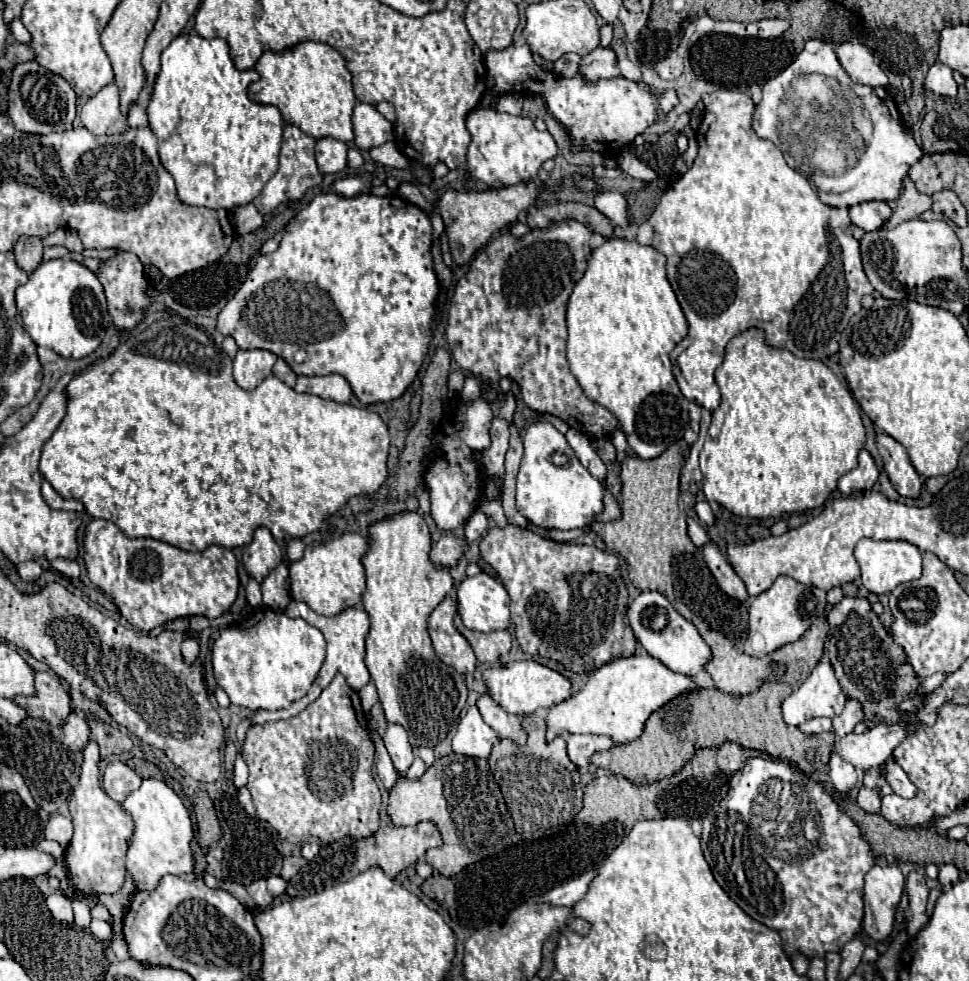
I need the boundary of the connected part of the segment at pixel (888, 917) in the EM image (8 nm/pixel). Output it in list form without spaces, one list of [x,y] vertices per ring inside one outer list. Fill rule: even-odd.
[[[875,865],[865,875],[865,919],[863,931],[873,941],[885,941],[895,925],[895,911],[903,895],[903,873],[899,867]]]

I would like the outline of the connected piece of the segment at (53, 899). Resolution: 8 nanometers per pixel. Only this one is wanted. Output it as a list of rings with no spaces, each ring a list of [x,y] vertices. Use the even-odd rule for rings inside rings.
[[[55,891],[55,893],[51,893],[47,897],[47,909],[51,909],[51,915],[57,921],[73,921],[71,903],[69,903],[69,899],[61,891]]]

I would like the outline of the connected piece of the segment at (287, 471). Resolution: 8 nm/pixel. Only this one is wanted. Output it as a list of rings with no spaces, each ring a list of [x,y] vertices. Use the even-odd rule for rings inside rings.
[[[177,317],[167,321],[153,323],[143,333],[129,335],[111,357],[91,365],[85,373],[77,375],[65,387],[69,403],[67,415],[53,433],[53,437],[45,443],[41,453],[39,471],[53,485],[53,489],[61,497],[81,499],[87,513],[91,517],[113,521],[127,537],[153,537],[175,545],[183,551],[203,551],[211,545],[219,547],[243,547],[253,539],[255,529],[267,527],[277,541],[301,539],[313,531],[327,531],[329,517],[343,509],[351,497],[357,495],[375,495],[387,479],[387,455],[389,455],[389,431],[379,413],[369,411],[365,407],[343,405],[335,401],[325,401],[317,395],[301,395],[285,385],[275,375],[267,377],[257,389],[245,391],[241,389],[231,375],[231,359],[223,353],[221,345],[215,343],[213,337],[207,337],[199,327],[189,325],[185,319]]]

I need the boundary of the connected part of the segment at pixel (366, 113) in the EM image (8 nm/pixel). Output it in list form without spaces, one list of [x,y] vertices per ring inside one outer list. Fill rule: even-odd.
[[[357,103],[353,111],[353,133],[359,149],[381,147],[383,143],[395,139],[393,125],[369,103]]]

